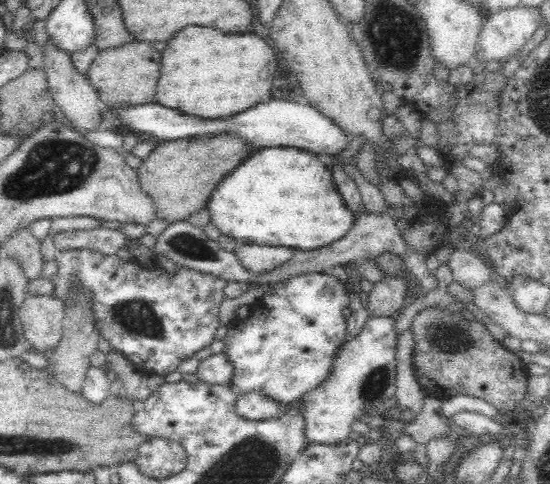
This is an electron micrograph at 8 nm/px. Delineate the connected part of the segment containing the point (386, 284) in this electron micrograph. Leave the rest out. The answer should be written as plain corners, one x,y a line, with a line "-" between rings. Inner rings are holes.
408,277
384,278
368,294
367,309
370,316
396,316
407,301

